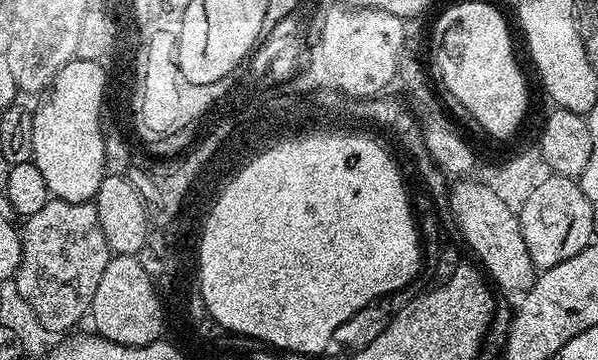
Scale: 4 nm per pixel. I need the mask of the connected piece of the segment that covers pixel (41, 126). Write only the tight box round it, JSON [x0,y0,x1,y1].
[33,60,106,202]

